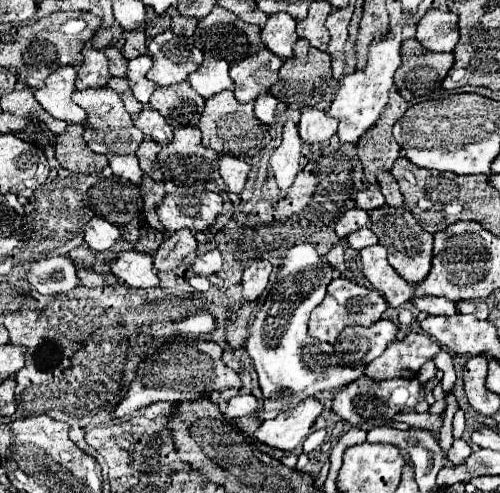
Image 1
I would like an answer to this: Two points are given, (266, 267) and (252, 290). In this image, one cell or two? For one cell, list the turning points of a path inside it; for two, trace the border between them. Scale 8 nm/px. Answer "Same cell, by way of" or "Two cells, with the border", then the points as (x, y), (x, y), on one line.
Same cell, by way of (261, 279)

